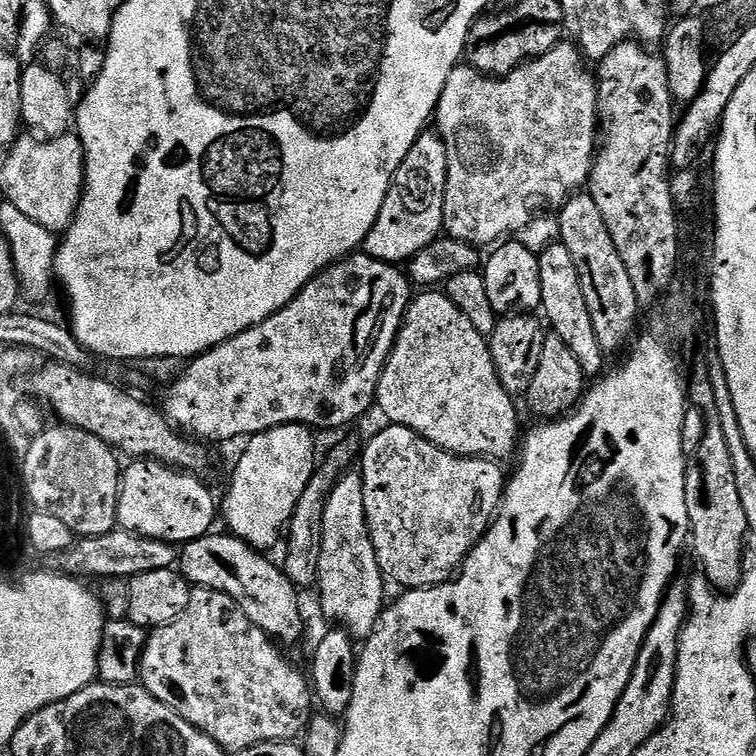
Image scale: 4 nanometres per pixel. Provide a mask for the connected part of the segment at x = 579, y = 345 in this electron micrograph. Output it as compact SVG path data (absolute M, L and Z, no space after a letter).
M557 242L539 253L539 258L542 274L540 308L547 327L558 338L562 338L562 342L566 342L570 350L574 350L574 358L578 358L578 366L582 366L585 377L599 377L605 371L606 354L602 346L598 346L598 334L594 332L594 321L590 318L590 309L586 306L585 295L582 294L582 278L578 276L574 258L570 258L570 250L566 250L564 244Z

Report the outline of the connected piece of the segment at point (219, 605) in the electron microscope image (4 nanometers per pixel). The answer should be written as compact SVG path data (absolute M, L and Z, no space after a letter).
M193 587L186 610L174 622L163 624L145 639L138 680L158 702L170 706L186 722L214 738L221 748L239 754L255 744L295 741L314 715L314 693L309 677L305 673L303 676L280 651L281 645L254 626L234 598L209 588Z

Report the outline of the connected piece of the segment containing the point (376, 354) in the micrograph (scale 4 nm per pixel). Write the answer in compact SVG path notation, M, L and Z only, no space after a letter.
M363 254L346 256L344 259L338 260L330 267L325 268L323 272L319 272L285 308L278 310L273 316L263 320L259 326L246 330L242 334L222 342L218 347L211 348L210 351L195 357L187 365L189 368L173 382L172 389L168 392L168 401L162 404L163 411L181 432L201 442L232 440L235 436L241 436L241 438L257 436L260 432L265 432L274 426L282 426L283 424L306 424L313 430L340 428L343 424L352 424L359 416L366 415L370 410L373 411L380 375L386 366L388 355L396 341L396 335L400 332L400 324L404 321L406 310L413 299L414 285L411 279L397 265L383 264L382 261Z

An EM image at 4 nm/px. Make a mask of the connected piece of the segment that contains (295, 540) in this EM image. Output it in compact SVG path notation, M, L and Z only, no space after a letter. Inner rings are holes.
M340 444L337 448L332 448L328 452L328 457L319 461L316 473L310 478L306 486L306 494L298 498L298 506L294 510L292 519L288 522L287 531L290 535L288 540L288 553L282 559L282 567L296 585L297 589L305 590L319 581L318 558L322 558L322 534L324 533L324 503L328 501L328 495L336 485L341 475L353 467L357 459L358 452L348 444ZM292 532L292 537L291 536Z

